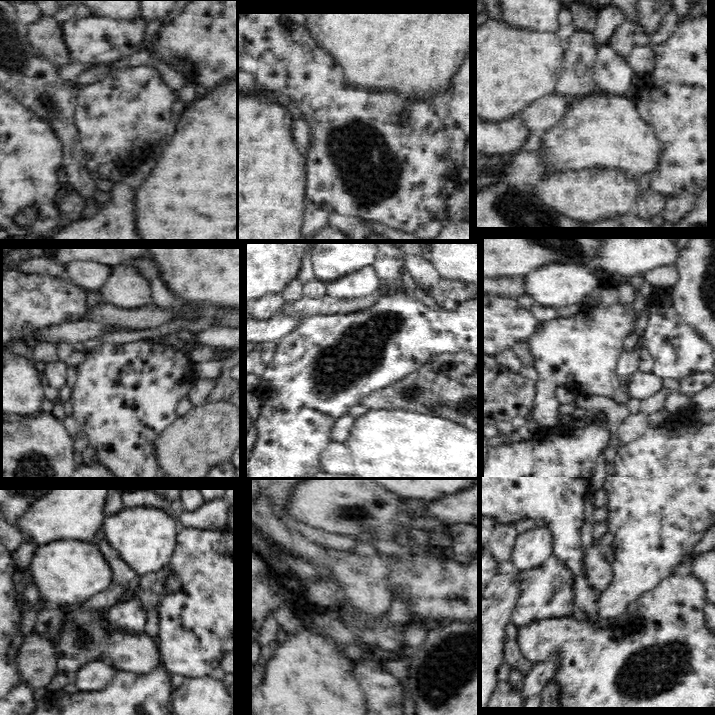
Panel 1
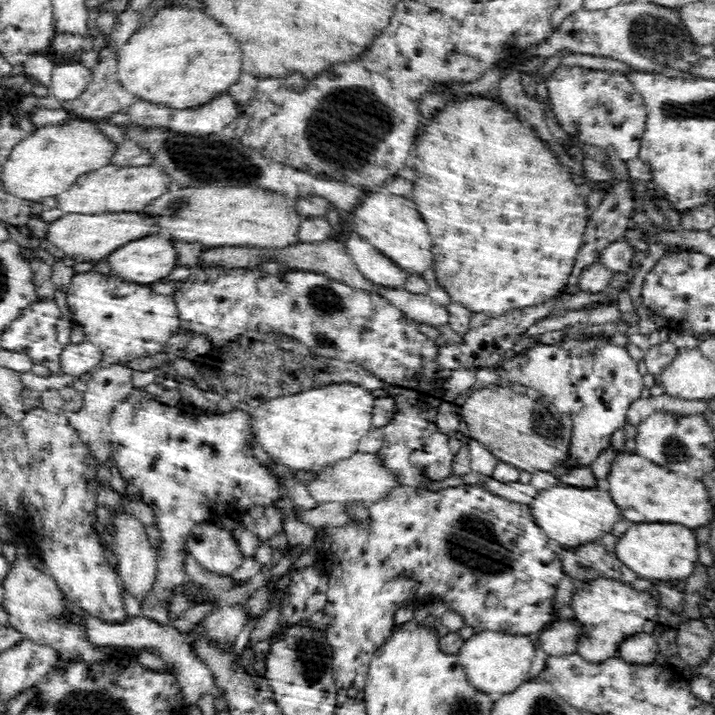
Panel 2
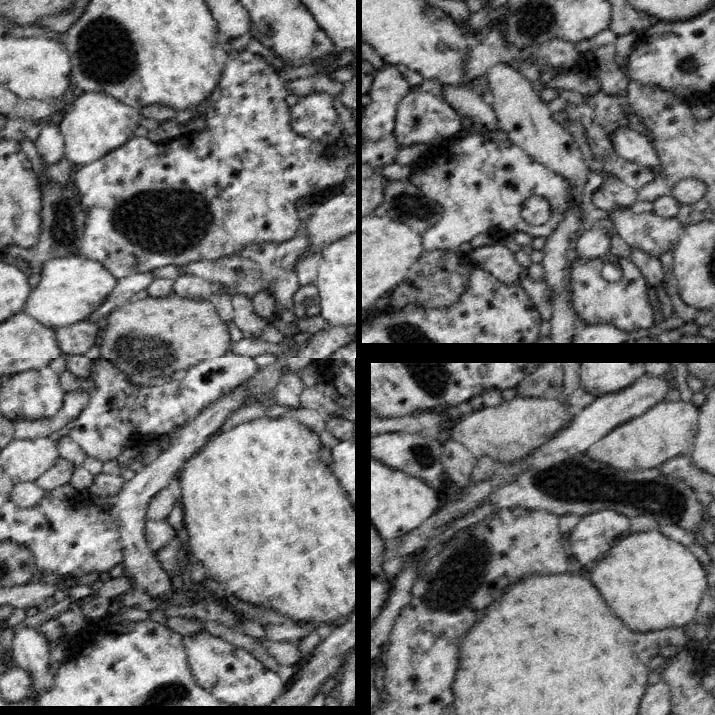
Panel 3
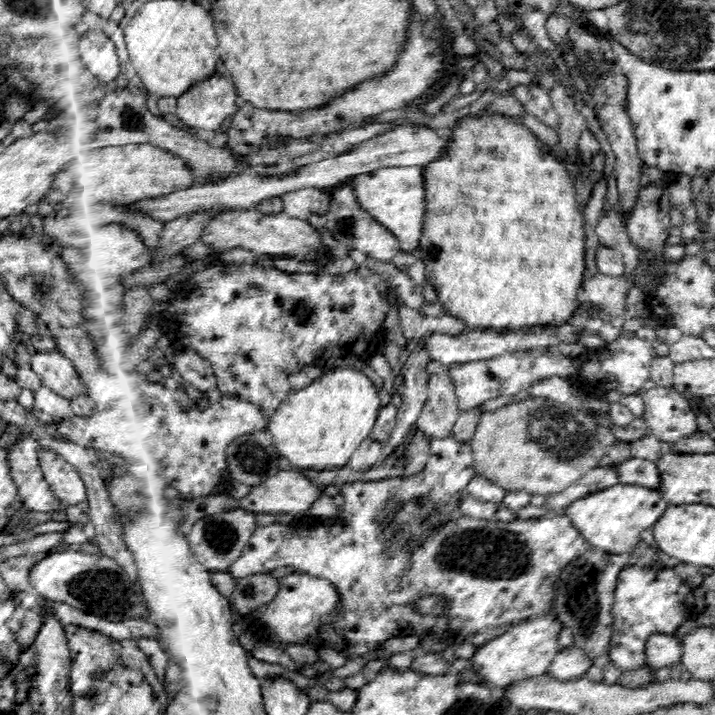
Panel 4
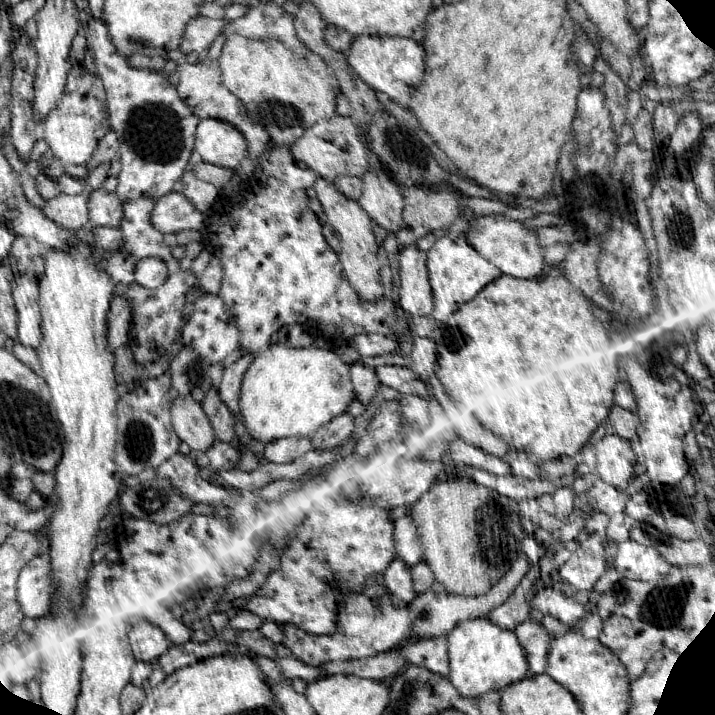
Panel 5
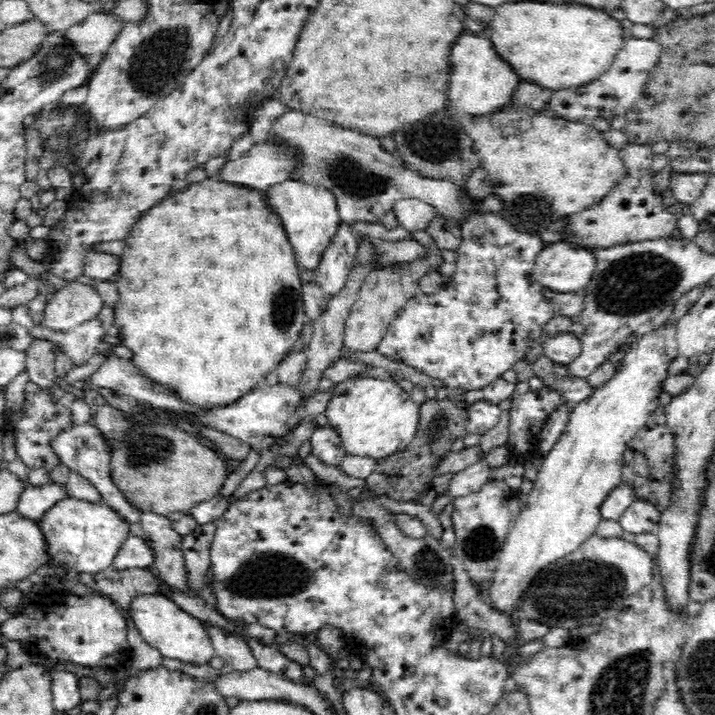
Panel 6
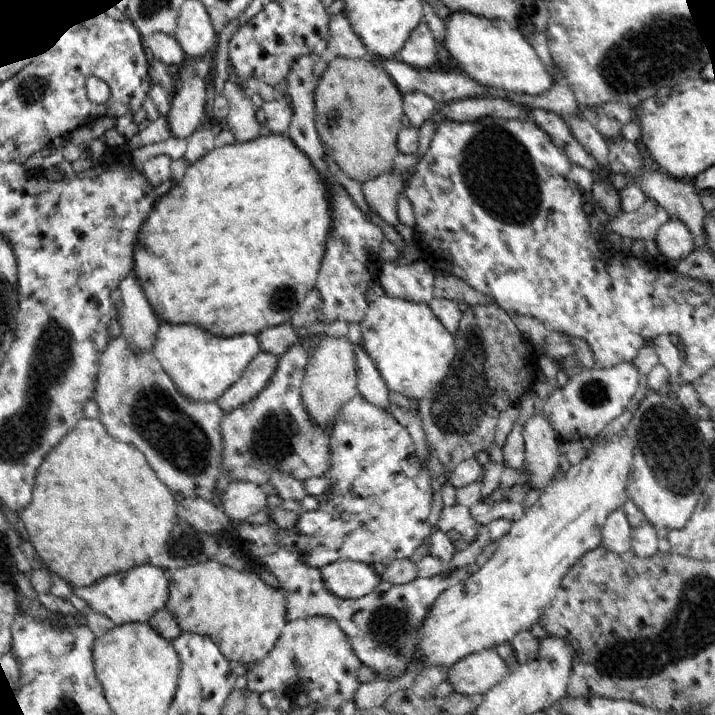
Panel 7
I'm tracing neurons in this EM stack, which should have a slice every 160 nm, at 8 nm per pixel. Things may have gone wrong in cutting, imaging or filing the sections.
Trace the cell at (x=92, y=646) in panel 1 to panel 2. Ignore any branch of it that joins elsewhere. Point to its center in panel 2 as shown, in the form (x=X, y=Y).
(x=559, y=640)

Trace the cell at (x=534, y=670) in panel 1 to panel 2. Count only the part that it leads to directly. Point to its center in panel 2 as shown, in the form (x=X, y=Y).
(x=195, y=680)

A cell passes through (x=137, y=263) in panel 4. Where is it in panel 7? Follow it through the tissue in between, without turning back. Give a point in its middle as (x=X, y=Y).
(x=349, y=578)

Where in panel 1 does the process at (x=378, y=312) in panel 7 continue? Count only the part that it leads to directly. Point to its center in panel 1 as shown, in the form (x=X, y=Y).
(x=413, y=454)

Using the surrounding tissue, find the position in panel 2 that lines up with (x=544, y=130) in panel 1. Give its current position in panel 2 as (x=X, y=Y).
(x=144, y=134)

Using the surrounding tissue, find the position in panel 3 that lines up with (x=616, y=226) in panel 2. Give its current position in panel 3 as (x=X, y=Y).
(x=165, y=562)

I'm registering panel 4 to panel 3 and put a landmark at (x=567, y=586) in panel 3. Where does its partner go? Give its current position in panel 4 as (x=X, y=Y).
(x=244, y=83)

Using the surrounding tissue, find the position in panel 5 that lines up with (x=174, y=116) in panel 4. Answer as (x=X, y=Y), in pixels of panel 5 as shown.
(x=327, y=56)

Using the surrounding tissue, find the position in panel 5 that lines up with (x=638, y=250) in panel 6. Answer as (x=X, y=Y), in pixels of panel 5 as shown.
(x=179, y=101)

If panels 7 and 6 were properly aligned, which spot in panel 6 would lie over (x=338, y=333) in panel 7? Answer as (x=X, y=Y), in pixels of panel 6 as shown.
(x=332, y=359)

